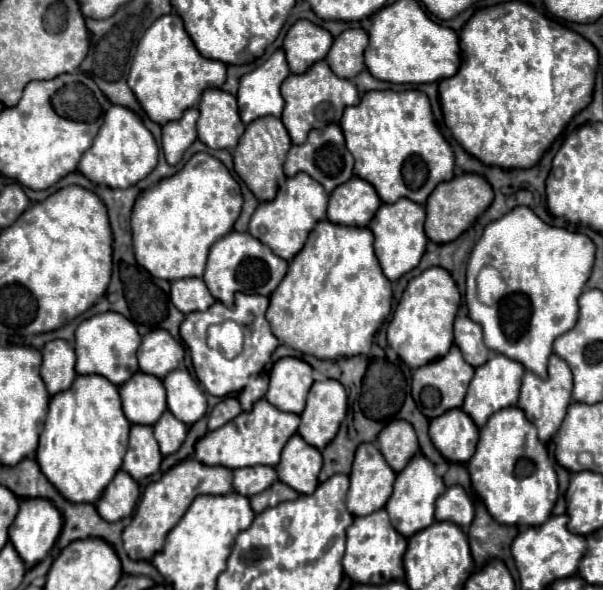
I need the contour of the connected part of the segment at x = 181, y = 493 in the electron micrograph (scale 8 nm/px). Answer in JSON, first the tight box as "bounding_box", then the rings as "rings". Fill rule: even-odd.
{"bounding_box":[123,459,233,561],"rings":[[[183,459],[175,467],[171,467],[159,481],[153,481],[145,487],[145,493],[133,513],[131,523],[123,529],[125,551],[135,561],[151,561],[151,557],[163,547],[167,533],[175,527],[175,523],[183,517],[187,507],[199,495],[225,495],[231,493],[233,471],[227,467],[209,467],[199,463],[197,459]]]}

